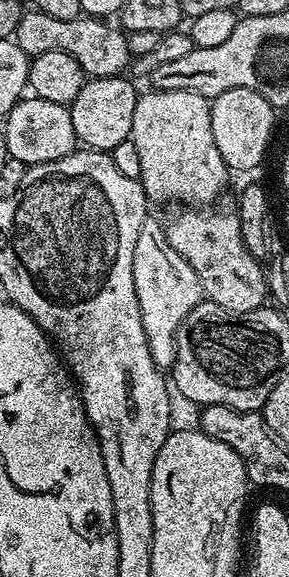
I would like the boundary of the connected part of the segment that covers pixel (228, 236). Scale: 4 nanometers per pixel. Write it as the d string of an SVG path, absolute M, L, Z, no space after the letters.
M223 204L214 208L179 208L171 219L166 219L167 239L173 248L197 272L197 280L201 284L206 301L215 302L231 314L253 312L264 305L269 298L268 275L261 265L260 259L254 258L245 248L245 240L241 240L241 224L238 213L234 209L226 210Z

